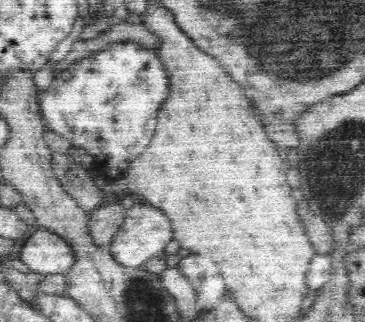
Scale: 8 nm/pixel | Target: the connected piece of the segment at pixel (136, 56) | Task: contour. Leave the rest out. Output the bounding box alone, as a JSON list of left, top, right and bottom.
[39,41,168,181]

